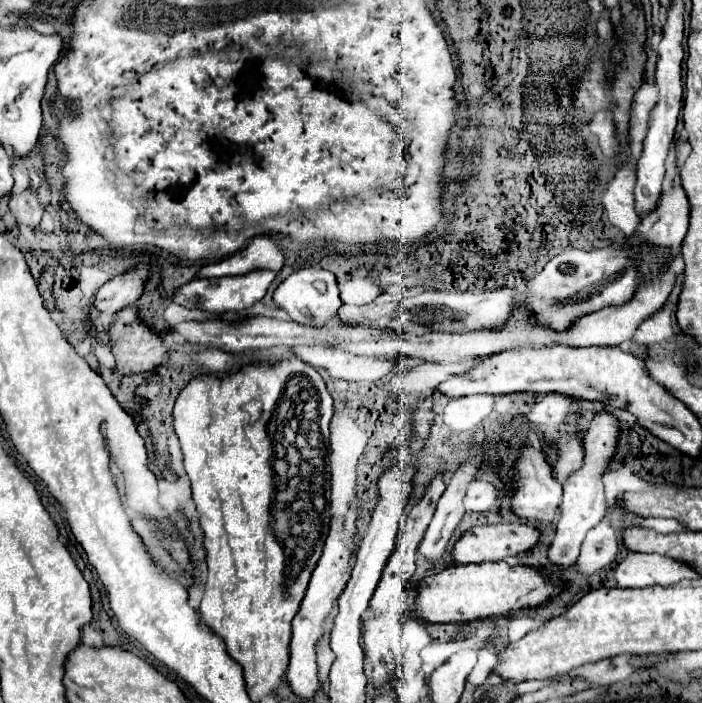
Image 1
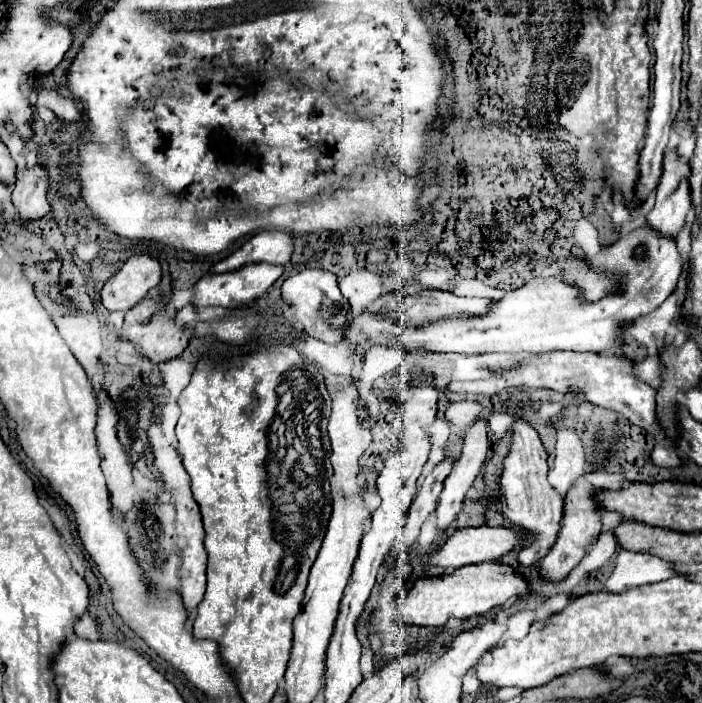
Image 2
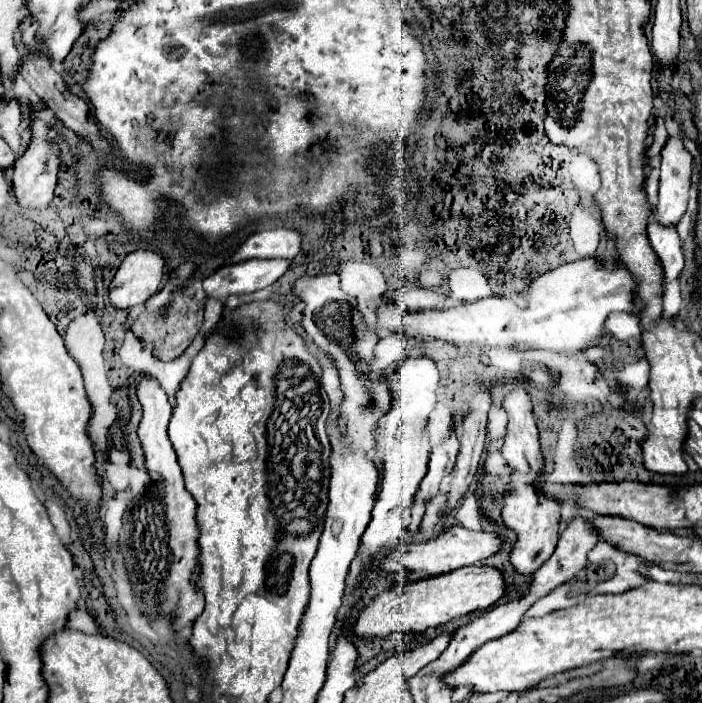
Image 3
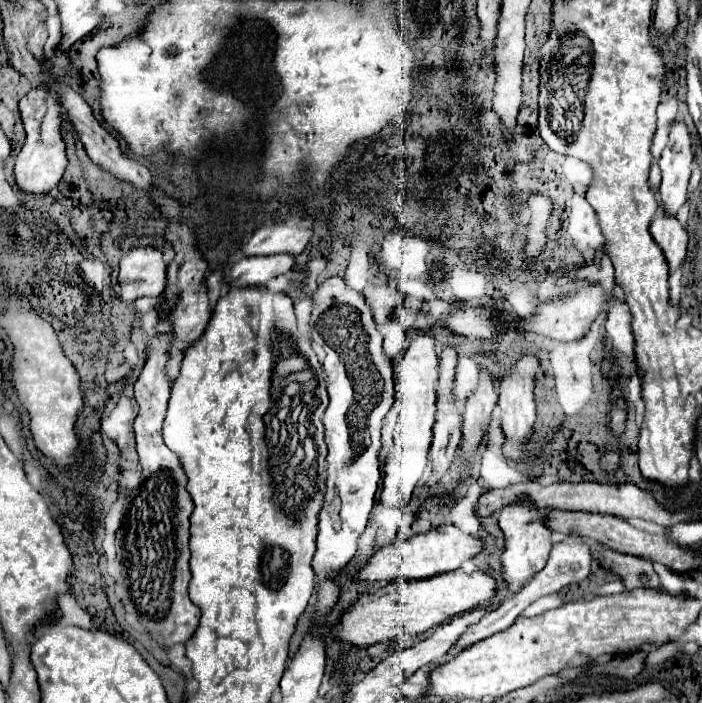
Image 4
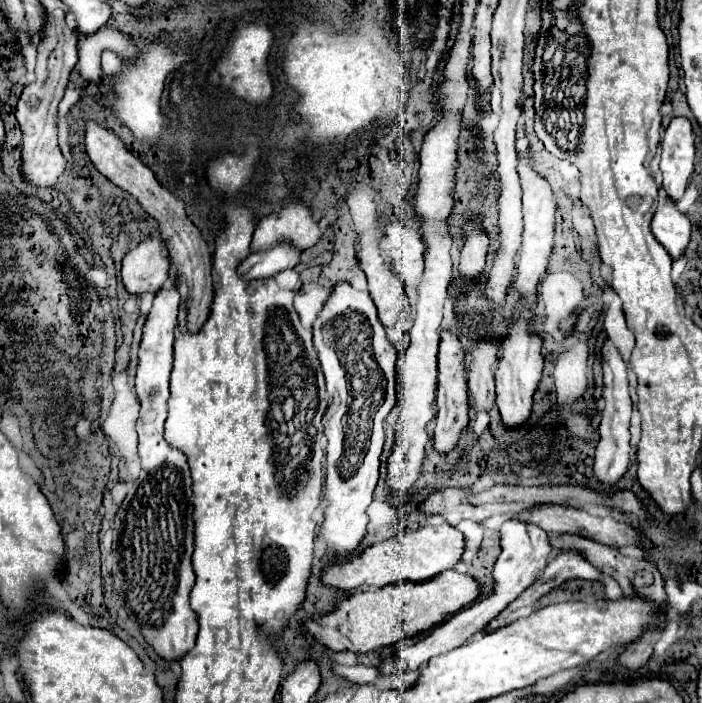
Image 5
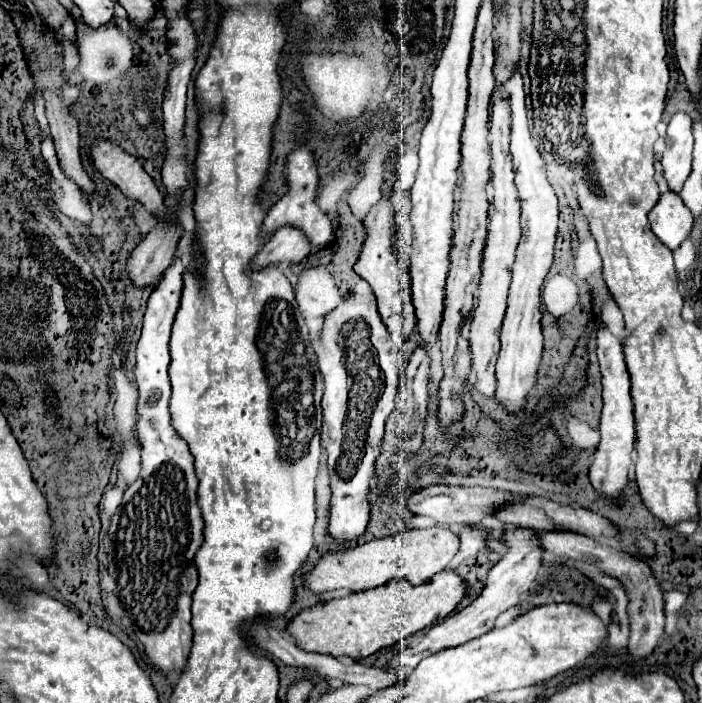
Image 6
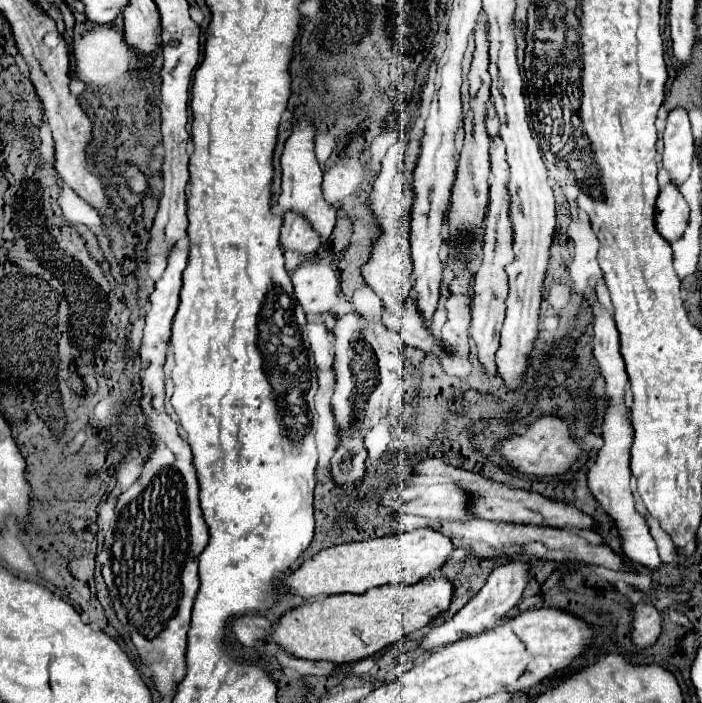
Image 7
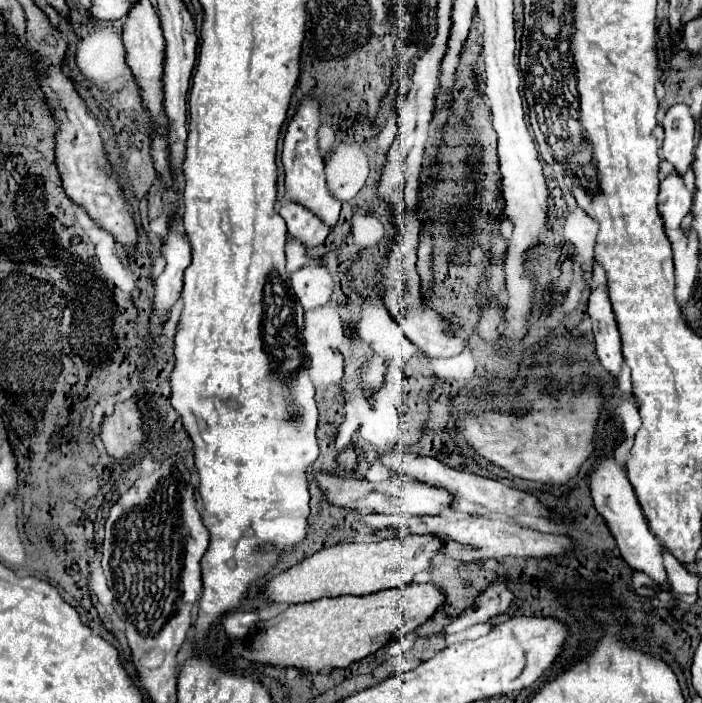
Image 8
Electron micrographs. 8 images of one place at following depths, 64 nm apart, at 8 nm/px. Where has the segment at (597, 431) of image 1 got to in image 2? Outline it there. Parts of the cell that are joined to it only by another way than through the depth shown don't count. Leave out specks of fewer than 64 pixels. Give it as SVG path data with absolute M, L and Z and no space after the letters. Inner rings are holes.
M578 478L572 484L572 488L568 490L566 504L564 504L564 508L566 508L564 526L558 532L558 538L556 538L556 544L552 546L552 552L540 562L538 572L540 572L542 582L548 582L548 584L562 582L580 564L580 560L586 554L586 546L590 546L594 536L600 534L602 522L600 522L600 508L594 502L594 492L596 492L596 488L590 482L586 482L584 478Z

